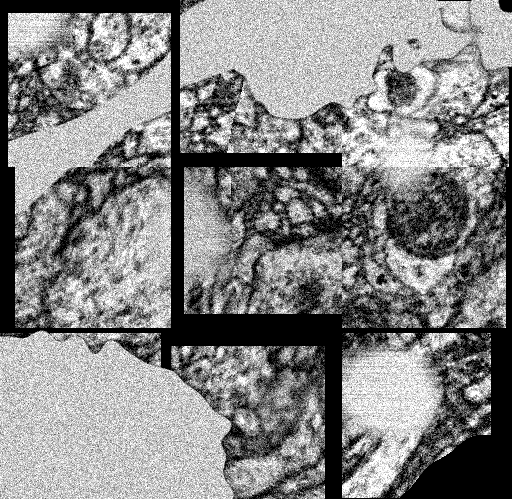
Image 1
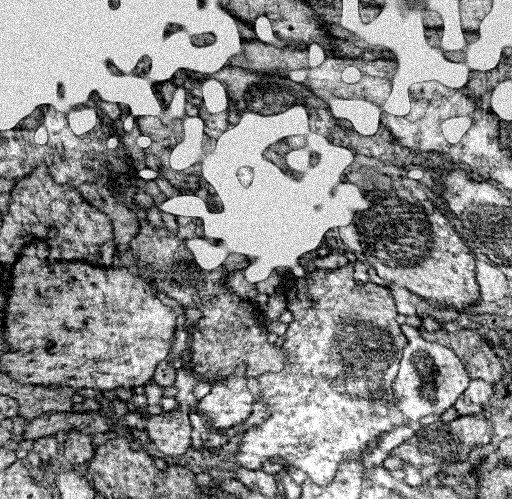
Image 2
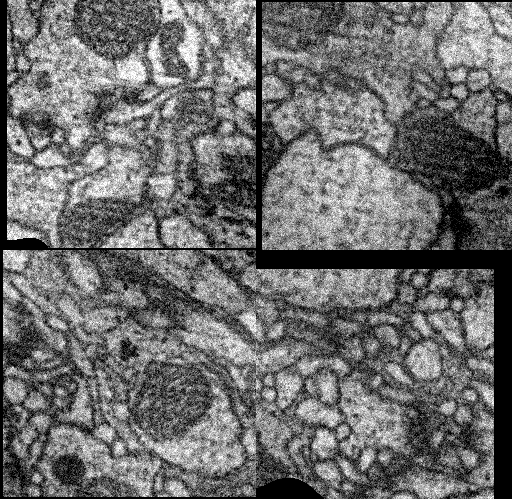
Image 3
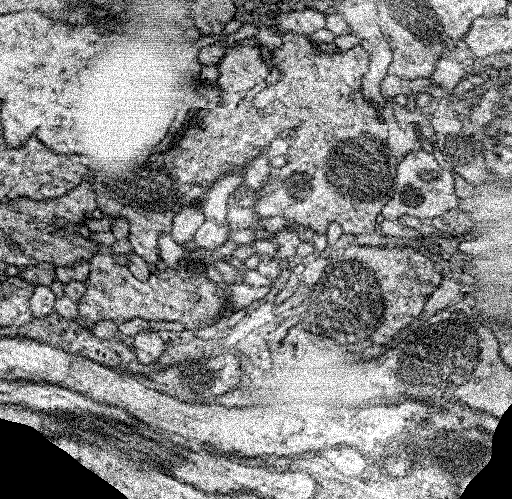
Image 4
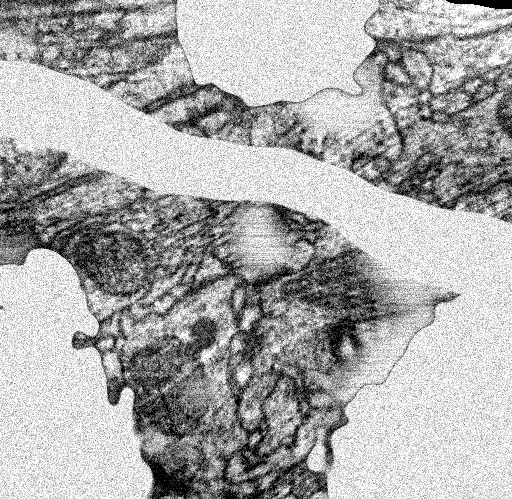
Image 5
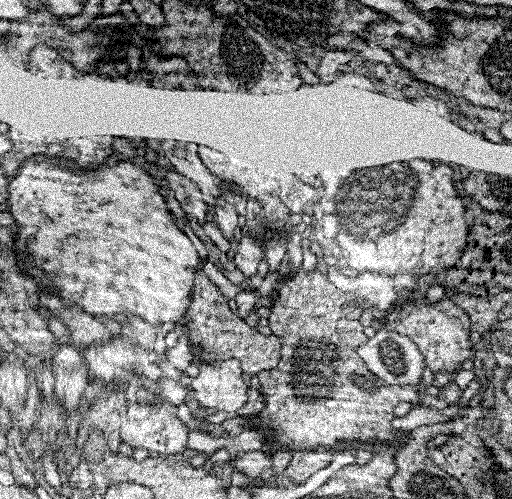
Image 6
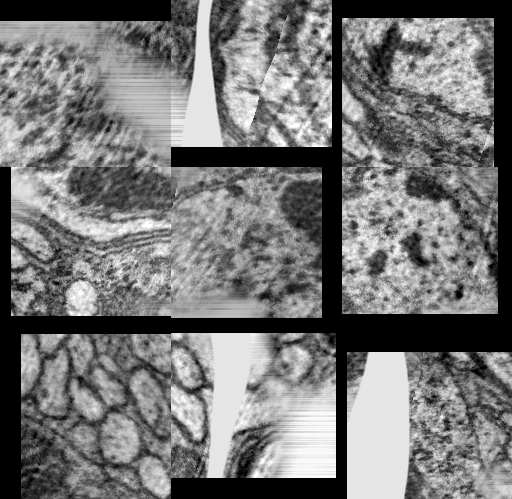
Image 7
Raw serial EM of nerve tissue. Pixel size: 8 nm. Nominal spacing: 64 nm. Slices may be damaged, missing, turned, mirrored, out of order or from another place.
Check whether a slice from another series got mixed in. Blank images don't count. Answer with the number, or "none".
7

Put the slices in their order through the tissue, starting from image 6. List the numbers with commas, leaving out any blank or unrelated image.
6, 1, 2, 4, 3, 5

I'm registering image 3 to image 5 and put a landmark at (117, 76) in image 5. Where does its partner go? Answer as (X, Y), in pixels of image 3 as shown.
(211, 261)

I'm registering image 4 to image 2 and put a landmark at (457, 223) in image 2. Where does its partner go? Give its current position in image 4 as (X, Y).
(393, 345)

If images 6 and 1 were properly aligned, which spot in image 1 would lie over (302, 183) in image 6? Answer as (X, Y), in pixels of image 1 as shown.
(364, 257)

